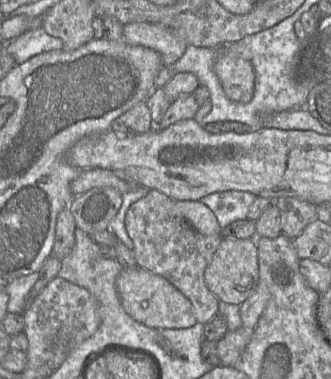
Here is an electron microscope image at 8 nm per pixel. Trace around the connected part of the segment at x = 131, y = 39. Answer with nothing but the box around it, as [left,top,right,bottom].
[123,22,188,67]

